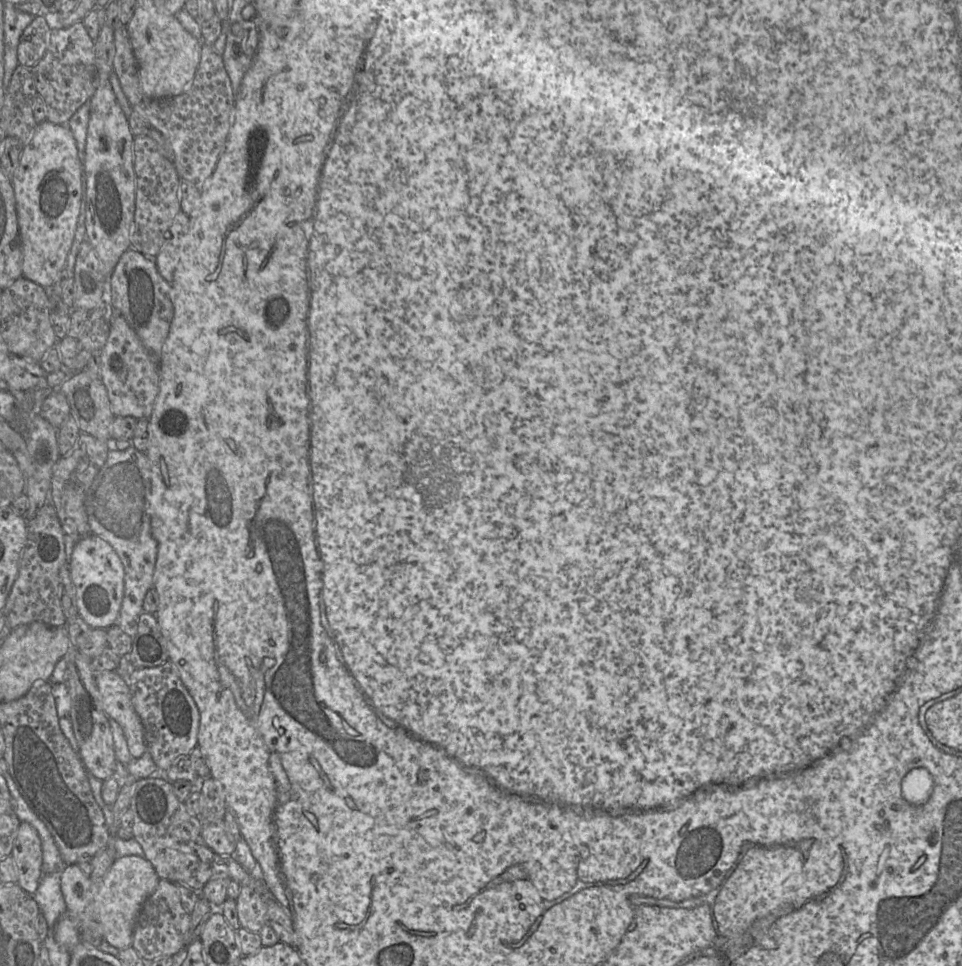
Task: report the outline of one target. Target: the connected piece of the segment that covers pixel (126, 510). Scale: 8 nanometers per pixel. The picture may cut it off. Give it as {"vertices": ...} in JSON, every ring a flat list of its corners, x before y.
{"vertices":[[130,446,124,451,109,450,104,465,83,494,83,508,91,533,107,541,124,566,124,597,115,625,133,636,139,615,144,611,146,593,153,588,158,555,151,533,151,469,144,452]]}

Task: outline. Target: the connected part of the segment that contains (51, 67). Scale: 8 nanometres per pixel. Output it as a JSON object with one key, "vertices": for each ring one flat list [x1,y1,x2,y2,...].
{"vertices":[[83,20,52,30,44,57,31,68,37,92,46,103,48,121,66,124,94,94,97,72,94,45,95,39,89,34]]}

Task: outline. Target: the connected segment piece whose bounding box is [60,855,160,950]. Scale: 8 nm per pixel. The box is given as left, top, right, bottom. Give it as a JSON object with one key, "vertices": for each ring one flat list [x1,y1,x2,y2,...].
{"vertices":[[130,855,115,859,100,883,93,883,76,865,65,865,61,873,61,891,67,913,78,918,92,918,102,928,103,939,119,950,132,946,133,931,140,910,155,891,160,877,144,857]]}

